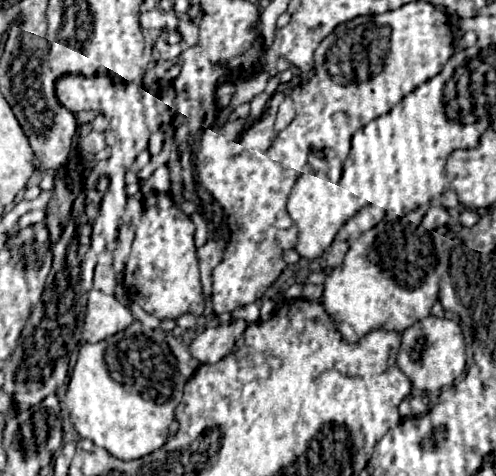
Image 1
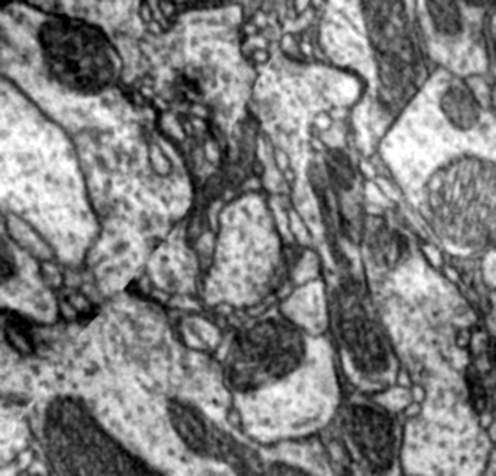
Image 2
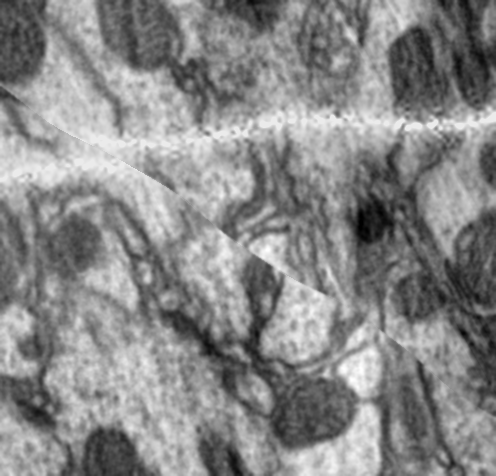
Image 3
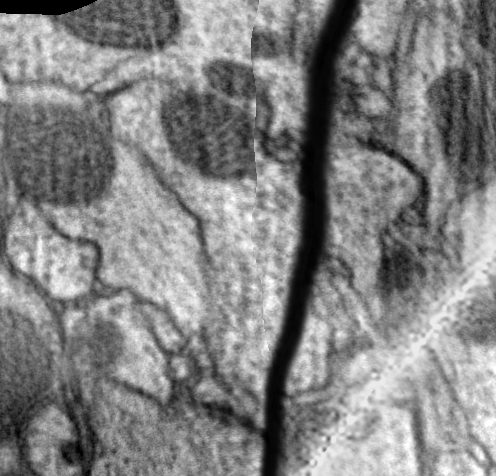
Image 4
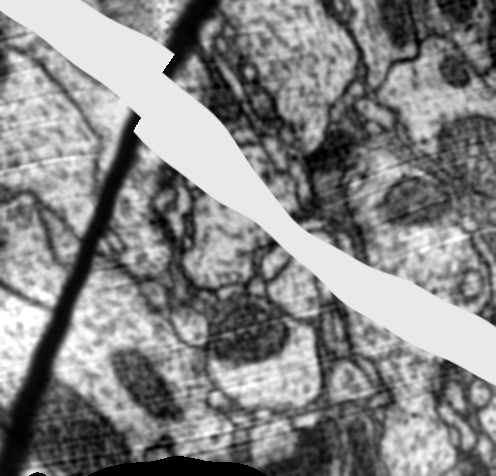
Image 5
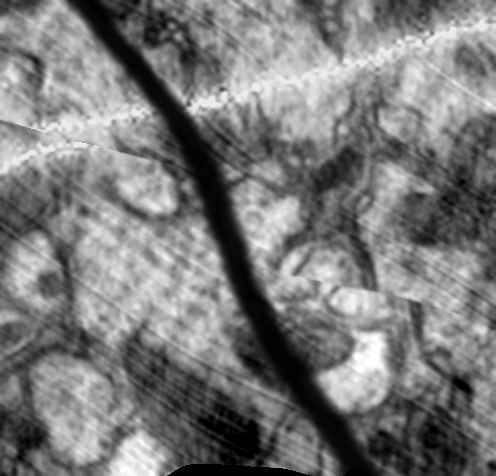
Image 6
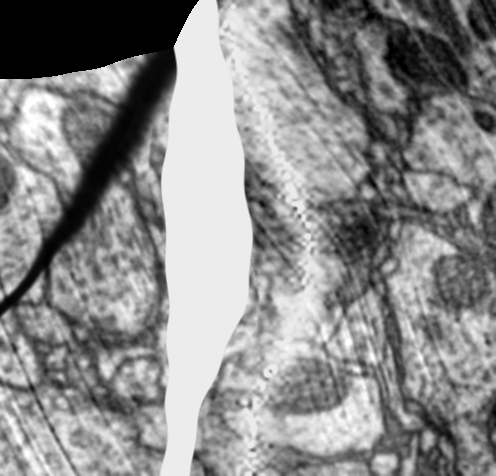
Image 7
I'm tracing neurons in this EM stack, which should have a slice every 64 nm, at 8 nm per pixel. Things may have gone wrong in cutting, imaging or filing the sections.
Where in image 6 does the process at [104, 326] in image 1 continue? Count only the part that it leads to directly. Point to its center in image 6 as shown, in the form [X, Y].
[360, 296]

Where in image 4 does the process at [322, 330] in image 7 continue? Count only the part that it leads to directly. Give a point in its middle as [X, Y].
[370, 357]

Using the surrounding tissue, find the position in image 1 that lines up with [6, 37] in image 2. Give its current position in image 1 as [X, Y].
[428, 33]

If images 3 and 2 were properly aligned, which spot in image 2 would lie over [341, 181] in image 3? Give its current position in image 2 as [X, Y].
[304, 139]

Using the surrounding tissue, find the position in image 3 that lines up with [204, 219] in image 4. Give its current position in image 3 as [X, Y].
[123, 105]

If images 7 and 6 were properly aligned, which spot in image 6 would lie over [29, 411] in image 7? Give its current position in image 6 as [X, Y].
[159, 241]

